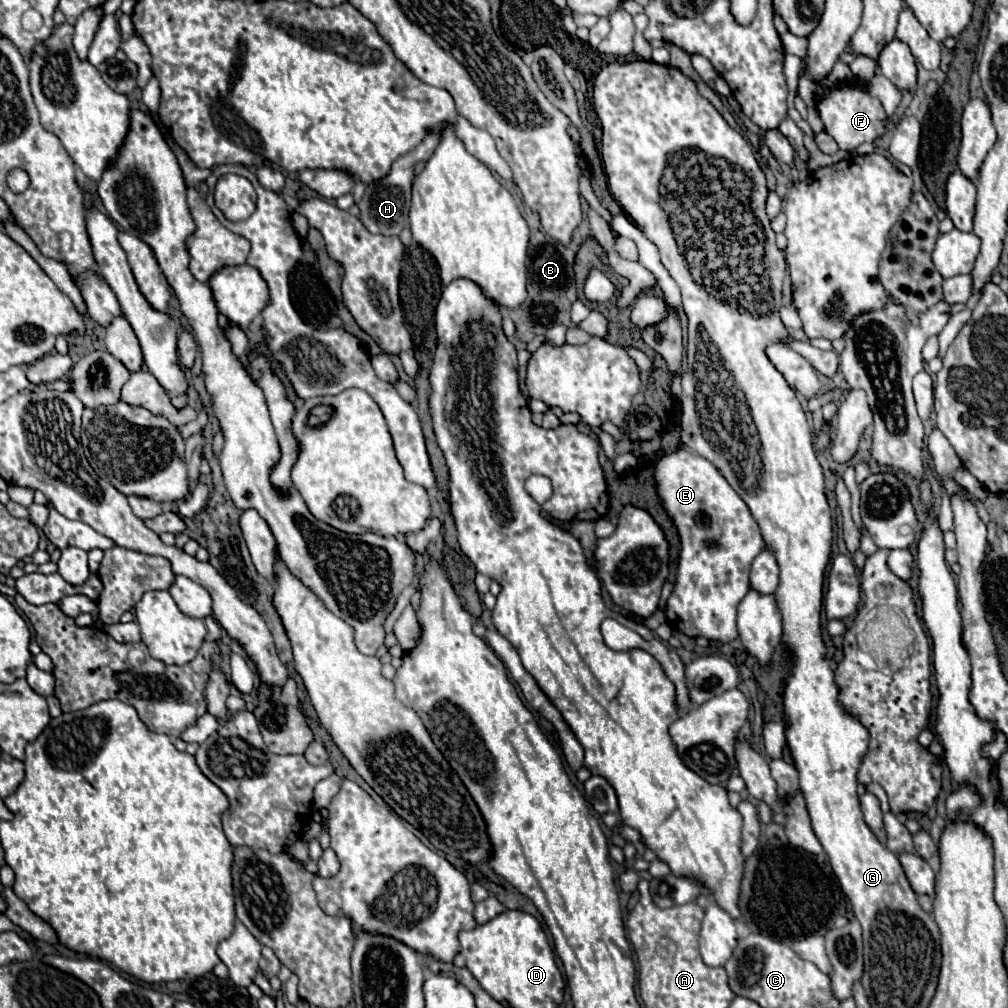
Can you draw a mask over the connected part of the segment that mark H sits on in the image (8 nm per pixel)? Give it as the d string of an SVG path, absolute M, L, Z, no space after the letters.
M433 132L429 136L425 136L425 140L413 148L411 152L407 152L405 156L397 158L391 166L391 170L387 172L387 176L369 182L365 186L365 194L363 198L357 202L359 208L359 220L361 224L373 232L373 234L383 234L383 236L399 236L399 232L403 228L409 226L409 206L411 206L411 182L415 176L415 166L421 160L429 160L429 156L433 154L435 146L439 144L439 134Z

